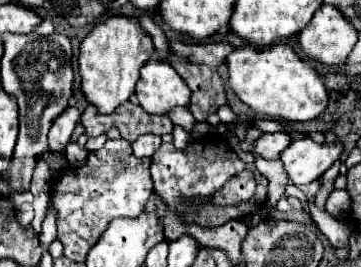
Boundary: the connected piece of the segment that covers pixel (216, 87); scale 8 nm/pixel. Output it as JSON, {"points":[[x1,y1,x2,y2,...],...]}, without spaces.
{"points":[[169,57,169,63,175,67,175,71,183,77,183,81,191,89,191,103,189,111,197,121,207,121,211,113,215,113,225,101,225,89,219,73,207,65,193,65,187,63,187,59]]}

